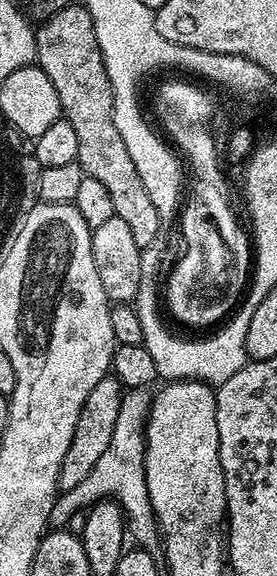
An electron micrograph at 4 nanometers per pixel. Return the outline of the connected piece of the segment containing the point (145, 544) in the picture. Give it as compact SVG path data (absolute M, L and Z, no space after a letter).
M130 390L125 393L114 424L113 437L110 438L105 453L98 458L97 465L85 479L57 495L48 518L49 529L65 529L76 512L91 508L99 500L113 498L124 511L127 537L131 541L133 539L141 551L151 554L157 560L163 557L163 537L152 510L145 480L145 431L151 399L151 395L144 390Z

